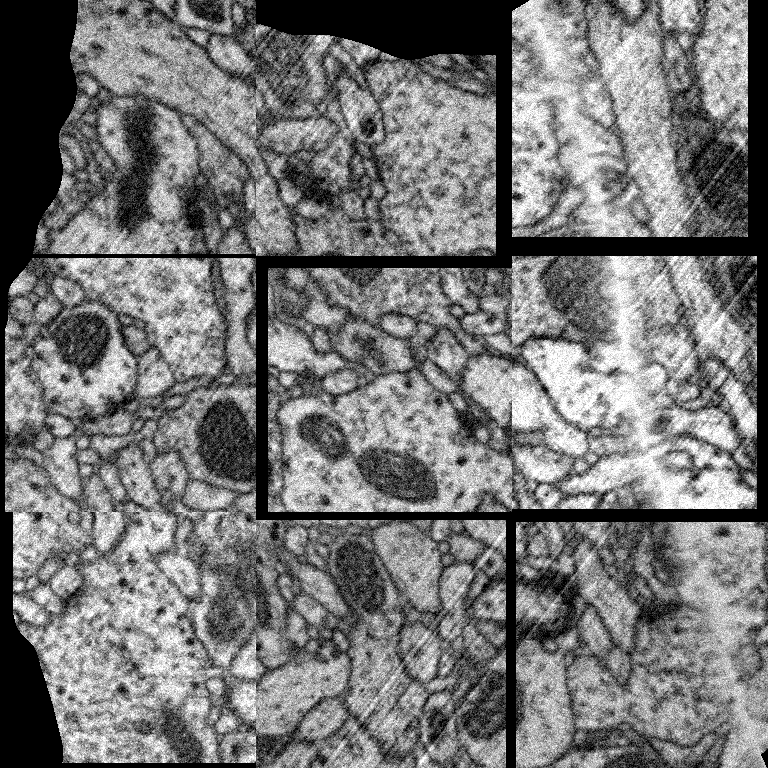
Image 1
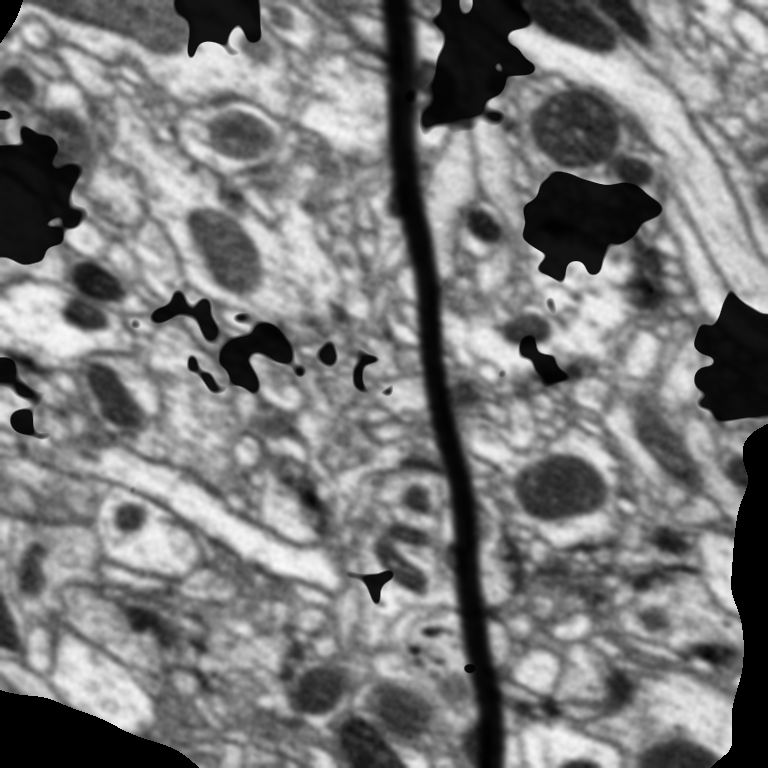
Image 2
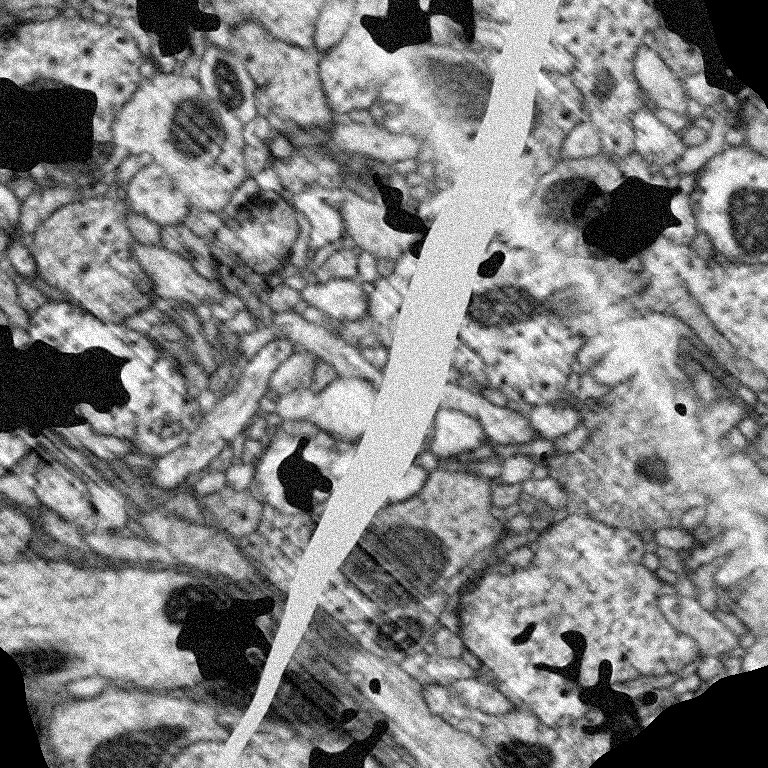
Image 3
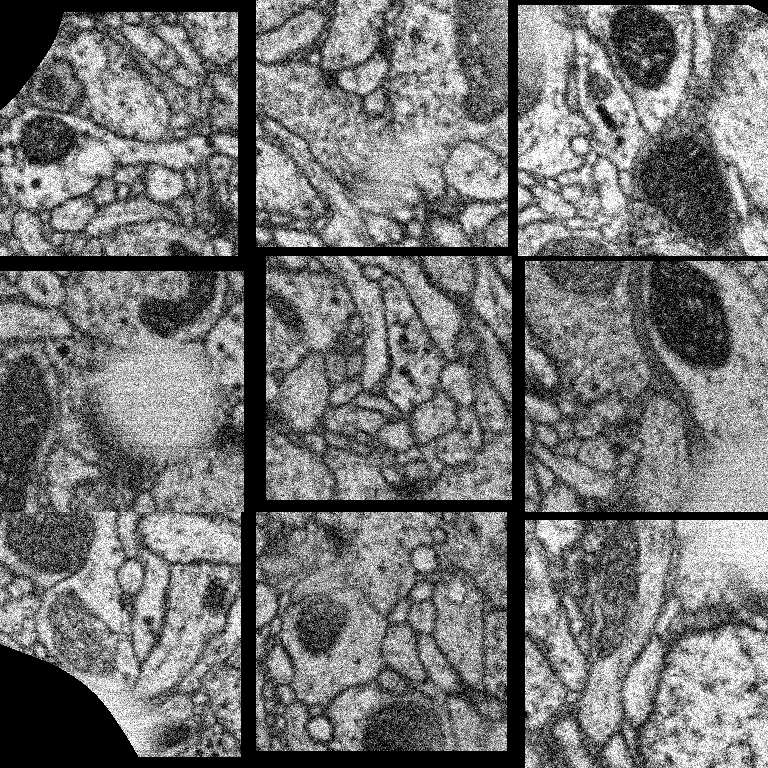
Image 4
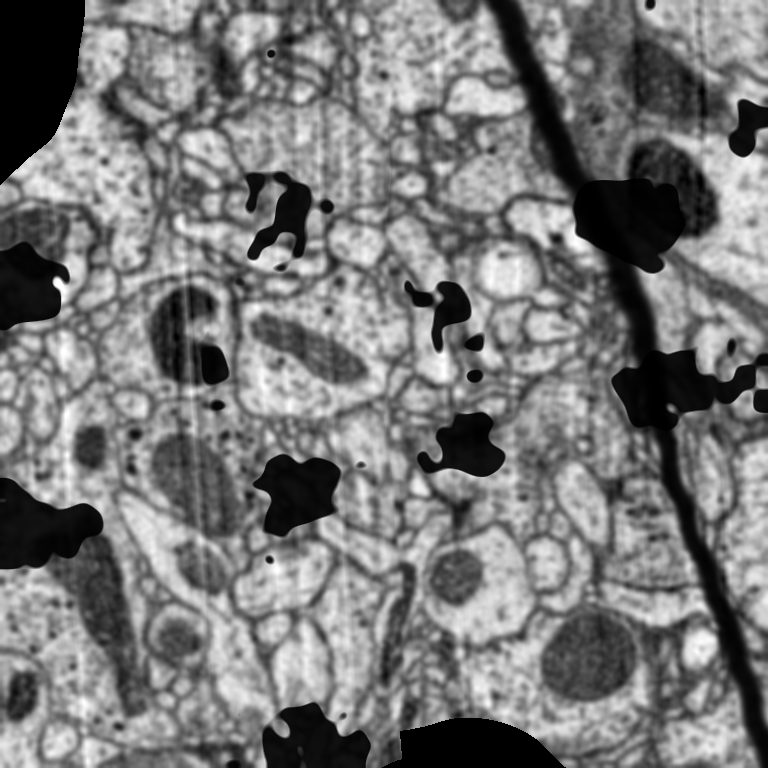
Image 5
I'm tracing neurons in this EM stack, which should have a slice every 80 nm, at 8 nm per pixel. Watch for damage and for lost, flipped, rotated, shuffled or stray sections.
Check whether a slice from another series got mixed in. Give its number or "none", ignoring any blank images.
2

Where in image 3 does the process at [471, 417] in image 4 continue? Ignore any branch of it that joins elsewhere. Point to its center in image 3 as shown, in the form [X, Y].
[232, 412]

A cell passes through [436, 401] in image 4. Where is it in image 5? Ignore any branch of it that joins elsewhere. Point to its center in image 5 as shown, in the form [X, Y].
[508, 318]

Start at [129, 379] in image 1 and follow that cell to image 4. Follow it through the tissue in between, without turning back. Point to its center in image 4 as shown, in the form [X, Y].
[45, 158]

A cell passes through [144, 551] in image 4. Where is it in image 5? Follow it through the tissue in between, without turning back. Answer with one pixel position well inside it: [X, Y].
[301, 667]

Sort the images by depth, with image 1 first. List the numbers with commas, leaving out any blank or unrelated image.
1, 3, 5, 4

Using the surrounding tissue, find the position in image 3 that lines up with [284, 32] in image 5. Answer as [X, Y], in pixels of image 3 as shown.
[730, 558]

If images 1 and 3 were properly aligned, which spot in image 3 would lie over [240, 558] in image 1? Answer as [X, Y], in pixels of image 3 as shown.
[478, 88]

